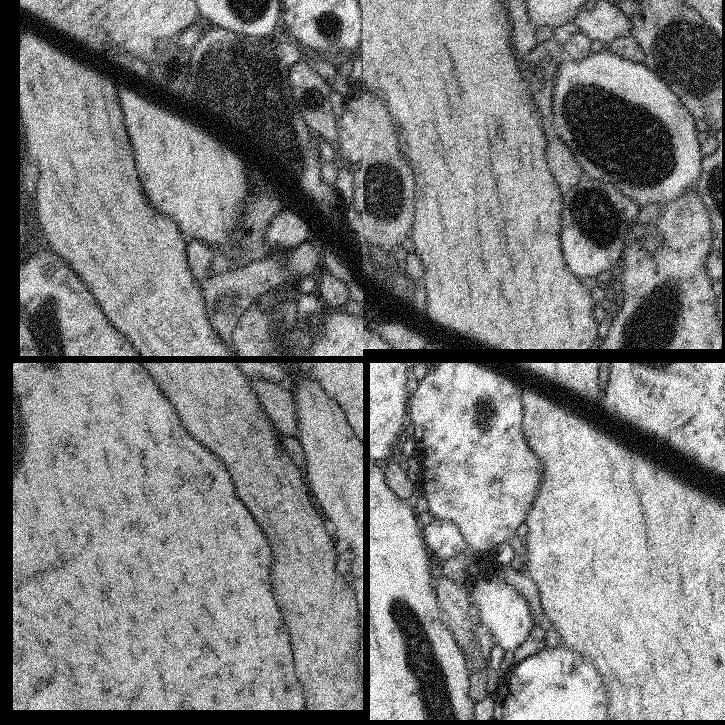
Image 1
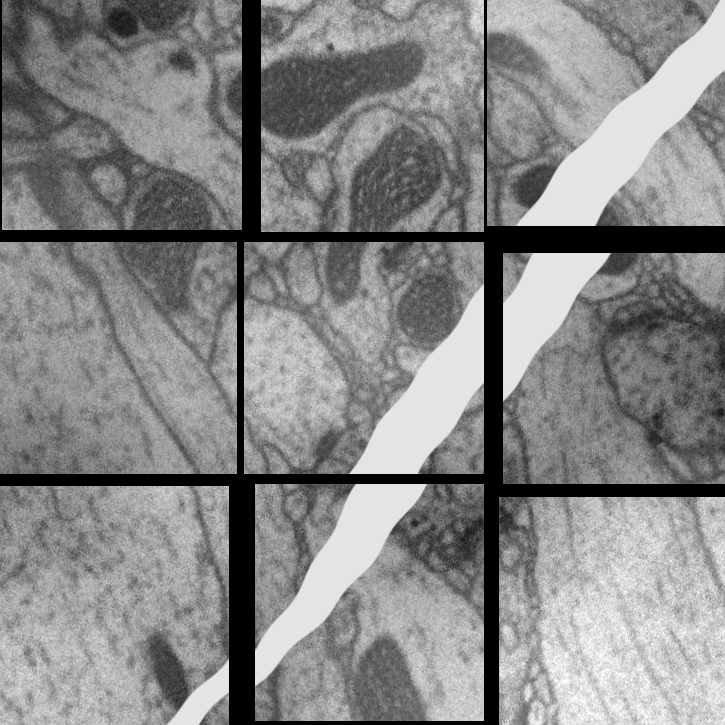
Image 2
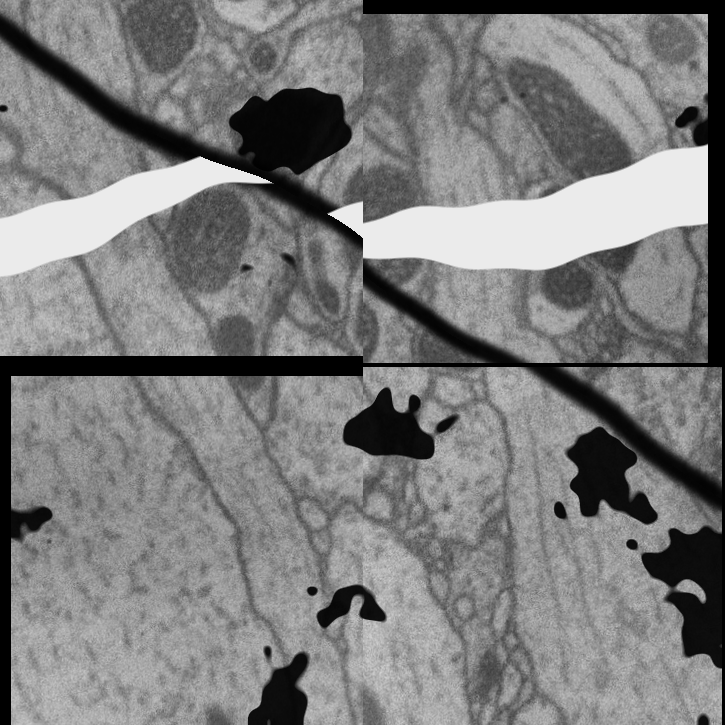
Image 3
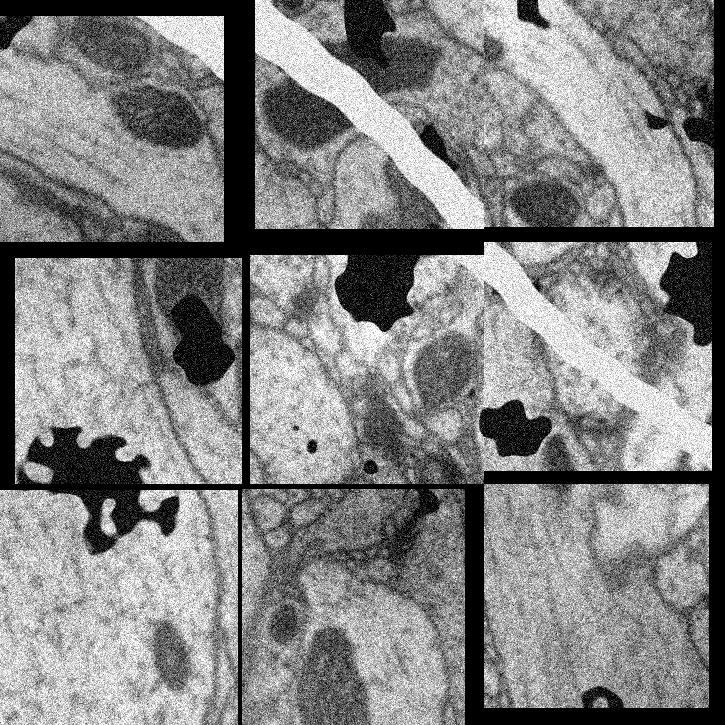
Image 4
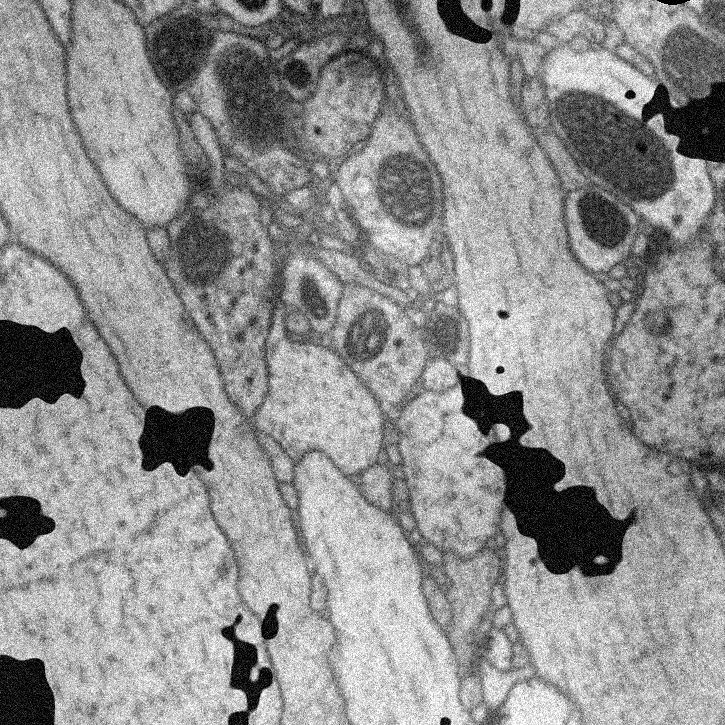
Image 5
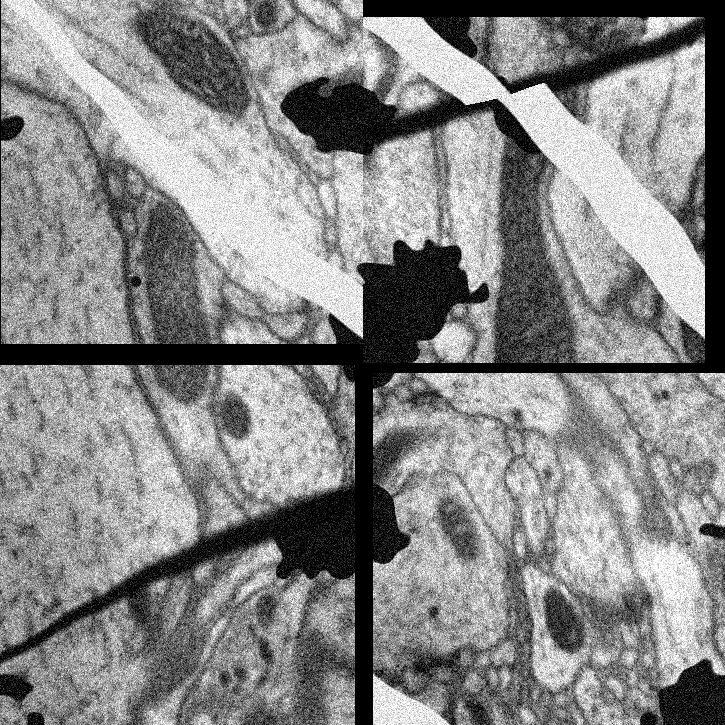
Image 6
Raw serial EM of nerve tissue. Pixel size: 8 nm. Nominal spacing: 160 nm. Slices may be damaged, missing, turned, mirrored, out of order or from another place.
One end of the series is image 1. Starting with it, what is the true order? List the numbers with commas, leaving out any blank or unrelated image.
1, 5, 3, 2, 4, 6

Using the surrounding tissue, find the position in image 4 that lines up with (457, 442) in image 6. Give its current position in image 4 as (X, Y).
(432, 79)

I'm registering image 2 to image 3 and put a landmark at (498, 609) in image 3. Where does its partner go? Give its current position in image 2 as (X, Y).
(528, 633)

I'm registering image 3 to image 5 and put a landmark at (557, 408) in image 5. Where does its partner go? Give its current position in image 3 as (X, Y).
(571, 417)

